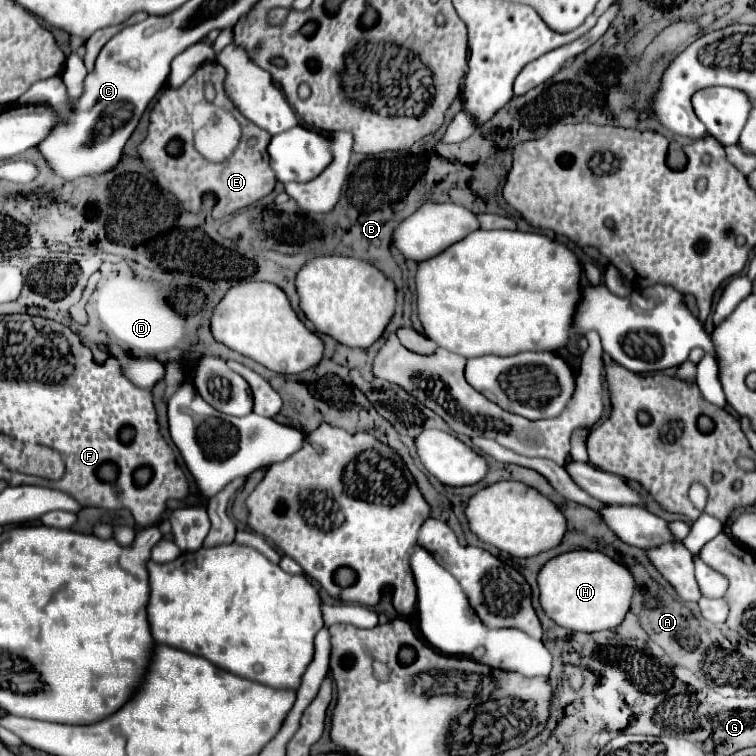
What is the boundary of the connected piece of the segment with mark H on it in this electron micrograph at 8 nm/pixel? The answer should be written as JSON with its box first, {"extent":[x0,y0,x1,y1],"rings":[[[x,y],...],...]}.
{"extent":[539,550,635,632],"rings":[[[573,550],[549,560],[539,572],[541,606],[559,626],[579,632],[615,630],[631,608],[635,578],[627,566],[593,550]]]}

